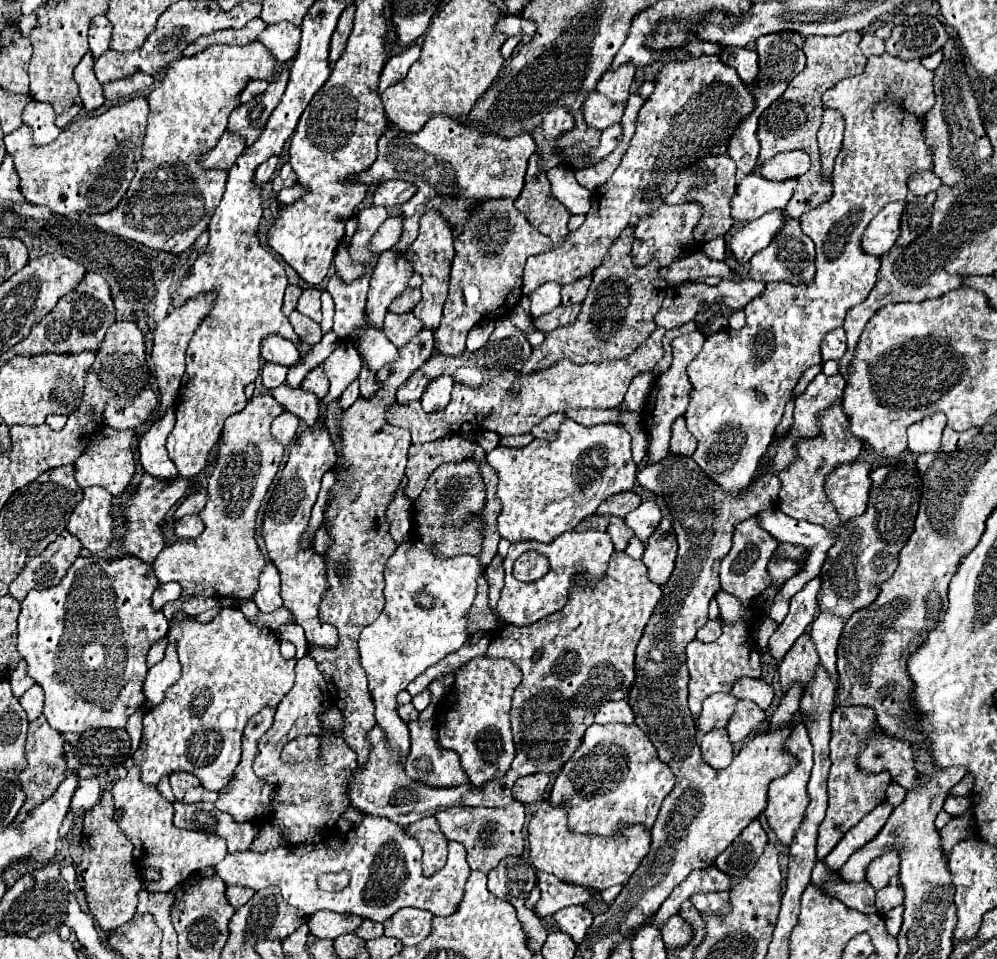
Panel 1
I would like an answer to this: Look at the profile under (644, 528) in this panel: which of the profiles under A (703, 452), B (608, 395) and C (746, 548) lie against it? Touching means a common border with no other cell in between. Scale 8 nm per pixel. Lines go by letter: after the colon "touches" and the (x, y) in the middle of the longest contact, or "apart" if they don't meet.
A: apart
B: apart
C: apart

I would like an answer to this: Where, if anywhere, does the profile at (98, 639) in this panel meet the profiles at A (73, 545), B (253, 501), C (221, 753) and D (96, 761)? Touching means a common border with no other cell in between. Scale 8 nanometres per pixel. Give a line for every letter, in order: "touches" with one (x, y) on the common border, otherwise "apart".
A: touches (51, 586)
B: touches (155, 574)
C: touches (168, 628)
D: touches (102, 727)

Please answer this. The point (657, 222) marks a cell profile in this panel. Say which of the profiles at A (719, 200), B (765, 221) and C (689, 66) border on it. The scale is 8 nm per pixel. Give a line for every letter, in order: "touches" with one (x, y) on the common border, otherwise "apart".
A: touches (698, 220)
B: apart
C: touches (647, 215)

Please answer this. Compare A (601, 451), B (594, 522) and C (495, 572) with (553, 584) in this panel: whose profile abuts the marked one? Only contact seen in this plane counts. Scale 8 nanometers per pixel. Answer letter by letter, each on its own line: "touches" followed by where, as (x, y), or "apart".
A: touches (542, 542)
B: touches (590, 529)
C: touches (501, 588)

